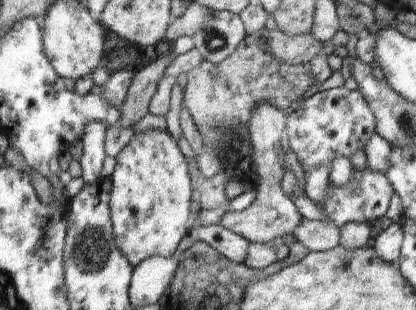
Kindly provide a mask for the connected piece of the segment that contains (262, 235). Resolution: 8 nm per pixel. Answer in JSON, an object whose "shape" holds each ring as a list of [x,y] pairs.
{"shape":[[[258,103],[252,111],[252,116],[246,127],[246,138],[253,145],[257,174],[261,181],[257,187],[257,198],[249,208],[242,212],[227,211],[222,214],[223,219],[218,224],[226,230],[236,233],[251,243],[262,243],[270,245],[272,241],[281,236],[292,234],[295,228],[301,223],[301,214],[297,211],[295,204],[289,196],[283,192],[281,187],[284,168],[282,166],[283,144],[281,134],[286,128],[287,113],[282,109],[273,107],[273,104]]]}

